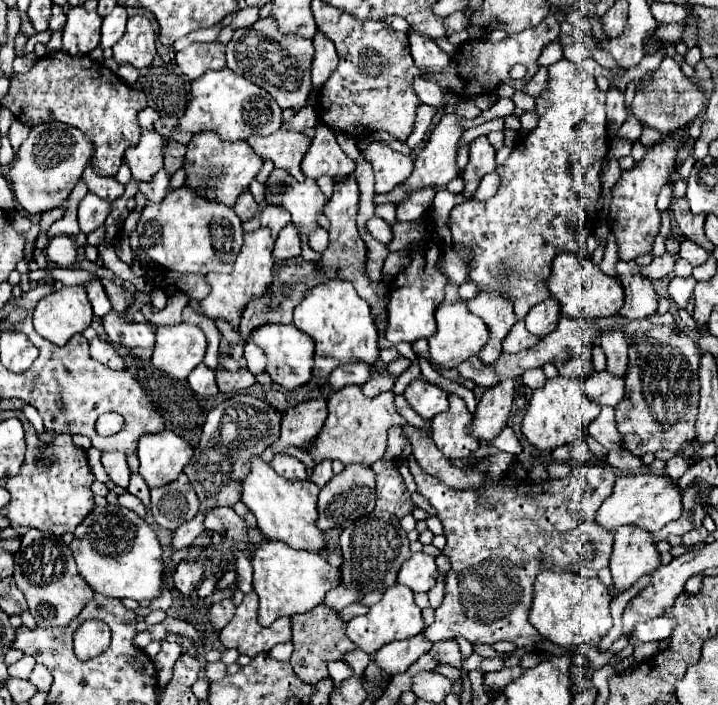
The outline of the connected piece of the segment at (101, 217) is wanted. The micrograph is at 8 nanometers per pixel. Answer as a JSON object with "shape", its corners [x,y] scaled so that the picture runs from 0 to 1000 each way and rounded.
{"shape":[[[123,274],[114,285],[111,285],[111,294],[109,294],[109,316],[111,316],[111,325],[114,330],[128,330],[134,328],[139,319],[145,319],[150,302],[153,302],[153,288],[134,279],[131,274]]]}

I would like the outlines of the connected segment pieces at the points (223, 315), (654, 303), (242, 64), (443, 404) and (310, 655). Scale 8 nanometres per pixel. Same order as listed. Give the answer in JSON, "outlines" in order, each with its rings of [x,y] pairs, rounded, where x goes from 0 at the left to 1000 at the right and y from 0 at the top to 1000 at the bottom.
{"outlines":[[[[368,322],[359,325],[357,330],[340,333],[340,350],[337,350],[337,356],[326,373],[326,384],[320,390],[309,390],[309,387],[287,390],[287,401],[292,404],[292,416],[287,424],[279,427],[281,447],[290,452],[298,452],[298,455],[312,452],[331,470],[340,435],[354,421],[365,421],[379,401],[379,379],[382,379],[379,350],[382,350],[382,339],[376,336],[376,328]]],[[[858,373],[864,387],[864,401],[869,410],[869,435],[864,447],[872,452],[897,452],[916,438],[916,418],[903,396],[891,393],[891,379],[886,373]]],[[[362,27],[351,38],[329,41],[323,58],[315,64],[315,84],[318,95],[345,115],[351,115],[359,123],[368,123],[393,155],[421,155],[426,149],[426,140],[435,129],[432,118],[432,95],[435,95],[437,67],[432,55],[415,52],[415,50],[393,50],[387,38],[382,38],[382,30]]],[[[577,538],[565,549],[563,563],[568,574],[593,597],[624,580],[624,557],[588,538]]],[[[451,855],[443,858],[437,867],[407,875],[407,912],[409,912],[409,926],[404,940],[412,957],[432,972],[440,972],[443,966],[460,960],[454,949],[457,938],[476,938],[485,923],[496,921],[496,915],[482,904],[482,881],[474,878],[471,867],[454,861]]]]}

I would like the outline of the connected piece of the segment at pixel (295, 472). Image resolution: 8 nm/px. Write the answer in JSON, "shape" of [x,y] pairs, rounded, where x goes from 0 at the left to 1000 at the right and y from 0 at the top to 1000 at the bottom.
{"shape":[[[387,643],[379,651],[379,665],[387,668],[387,674],[393,674],[401,682],[423,682],[423,679],[429,679],[423,657],[415,654],[412,648],[404,648],[404,645],[396,645],[396,643]]]}

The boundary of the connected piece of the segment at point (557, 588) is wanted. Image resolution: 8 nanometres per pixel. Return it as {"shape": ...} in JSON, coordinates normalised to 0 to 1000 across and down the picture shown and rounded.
{"shape":[[[755,807],[744,827],[744,852],[738,861],[738,884],[749,898],[780,918],[822,915],[830,918],[836,906],[850,895],[852,875],[847,867],[850,838],[833,818],[816,821],[805,813],[772,813]]]}

